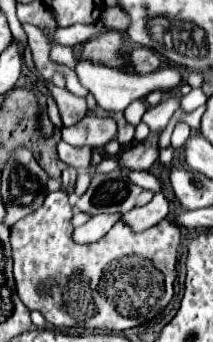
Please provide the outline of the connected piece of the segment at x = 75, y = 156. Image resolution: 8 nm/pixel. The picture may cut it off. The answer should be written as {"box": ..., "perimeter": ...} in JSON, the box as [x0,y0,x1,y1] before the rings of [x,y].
{"box":[57,140,93,170],"perimeter":[[[63,140],[57,144],[57,154],[59,154],[59,158],[61,158],[67,166],[71,166],[71,168],[75,168],[75,170],[85,170],[85,168],[89,168],[91,152],[93,152],[93,148],[89,148],[89,146],[75,148],[75,146],[69,146],[69,144],[63,142]]]}

